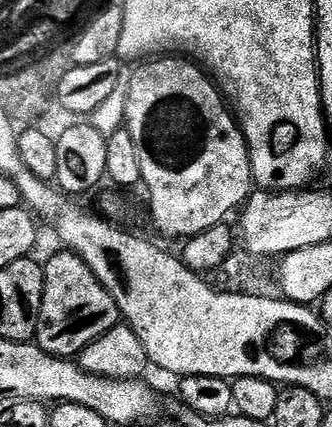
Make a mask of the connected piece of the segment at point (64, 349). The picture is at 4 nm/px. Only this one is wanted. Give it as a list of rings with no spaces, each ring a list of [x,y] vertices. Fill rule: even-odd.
[[[60,252],[48,263],[44,263],[45,287],[43,304],[37,321],[36,345],[54,354],[57,358],[72,359],[80,355],[99,336],[103,336],[115,325],[119,315],[115,300],[93,275],[82,258],[72,252]]]

